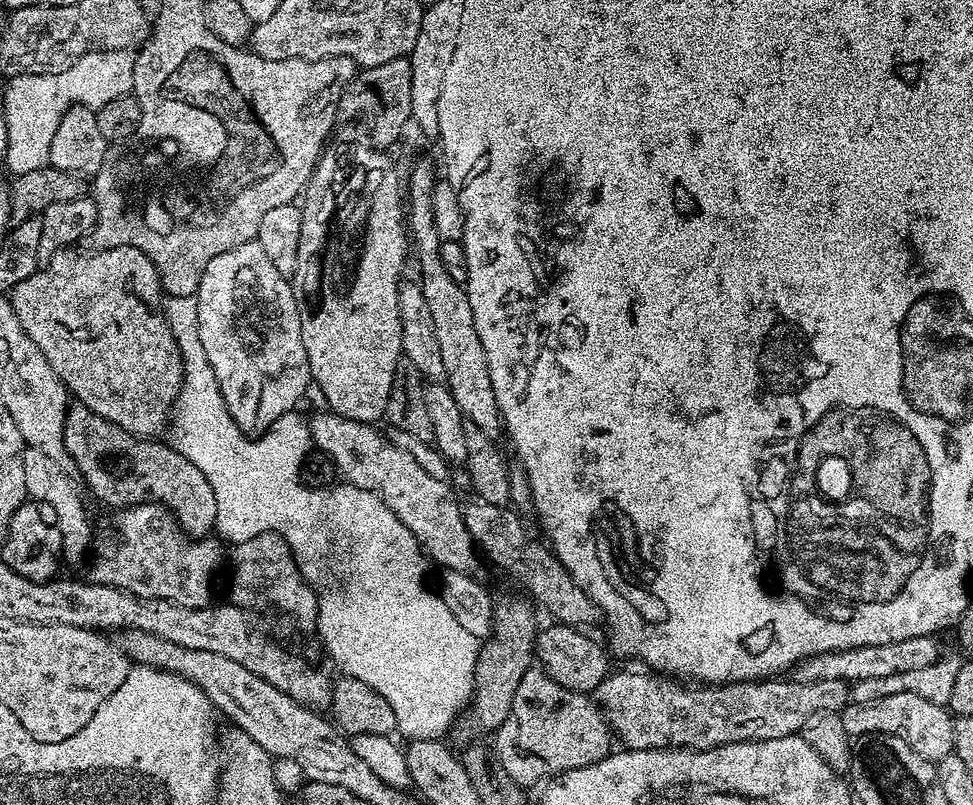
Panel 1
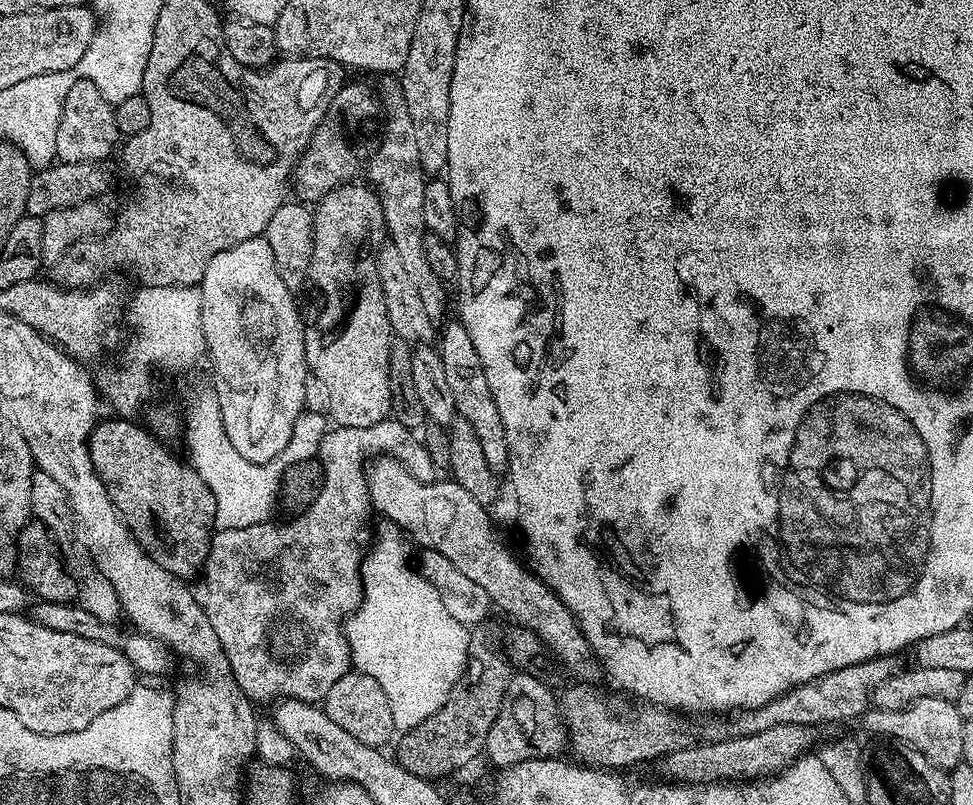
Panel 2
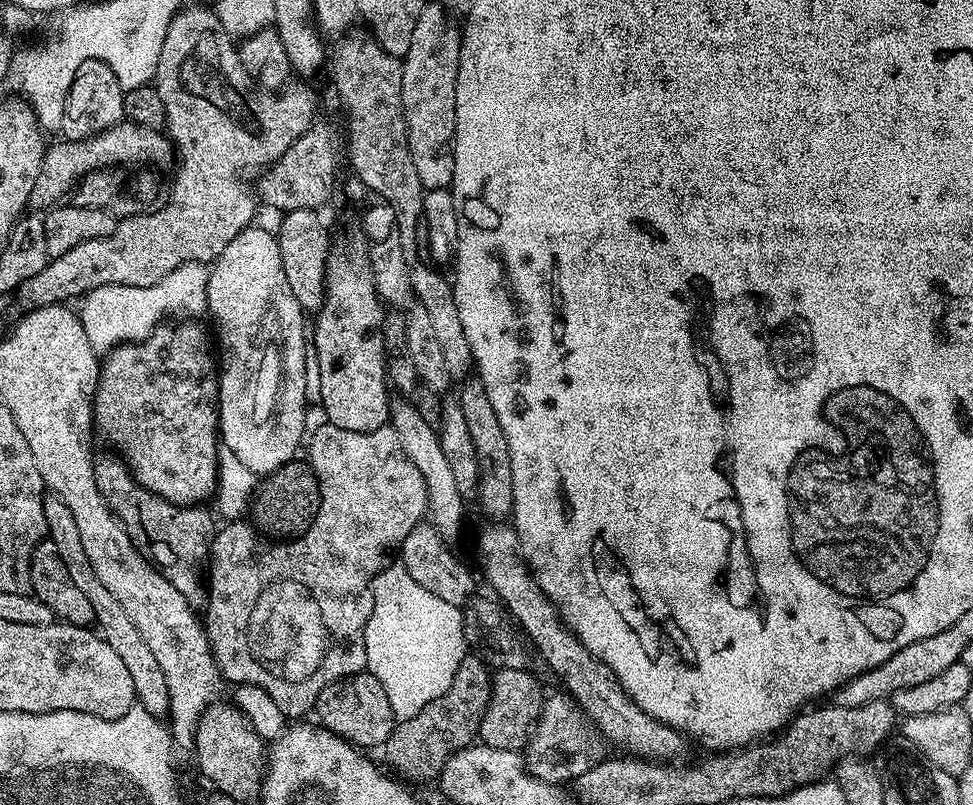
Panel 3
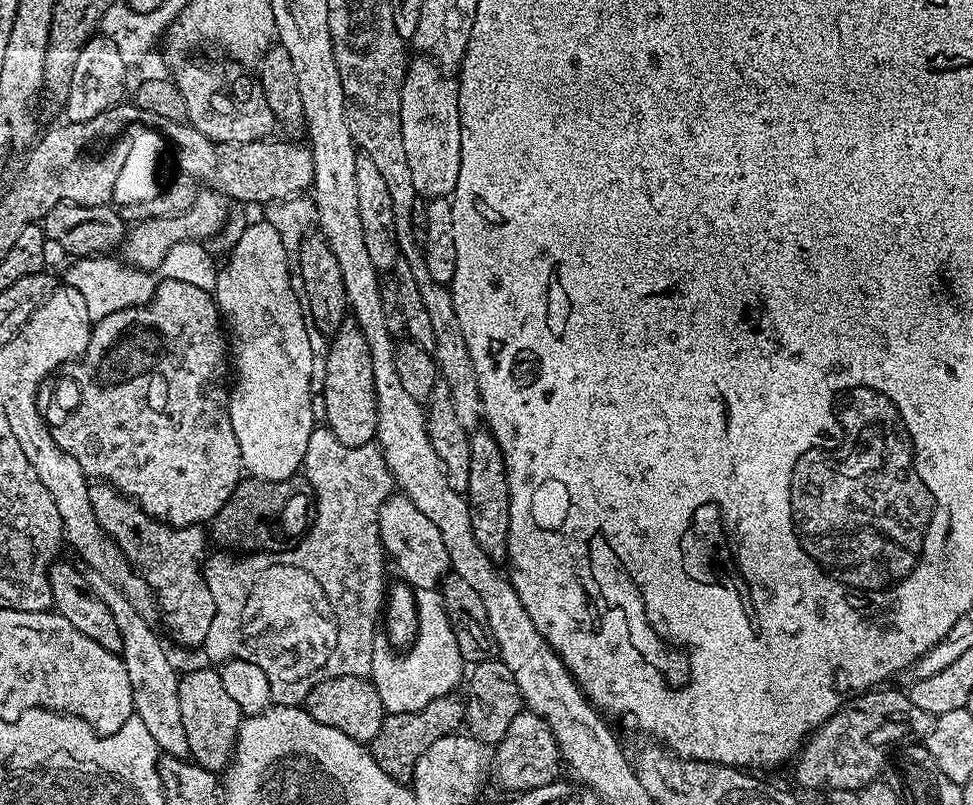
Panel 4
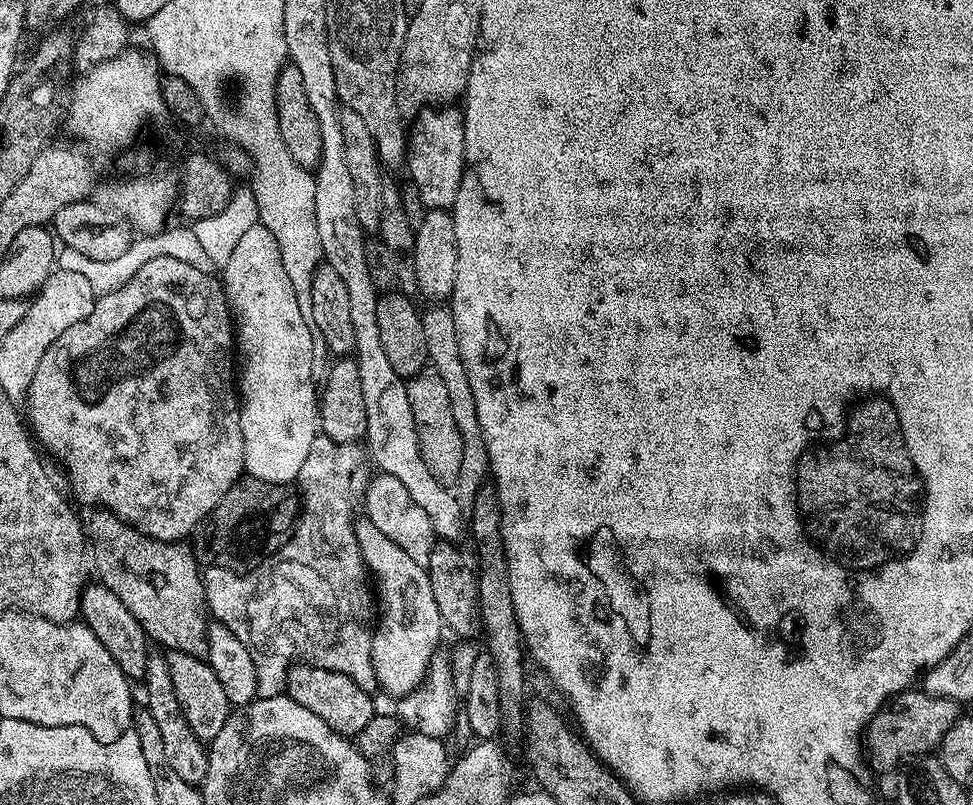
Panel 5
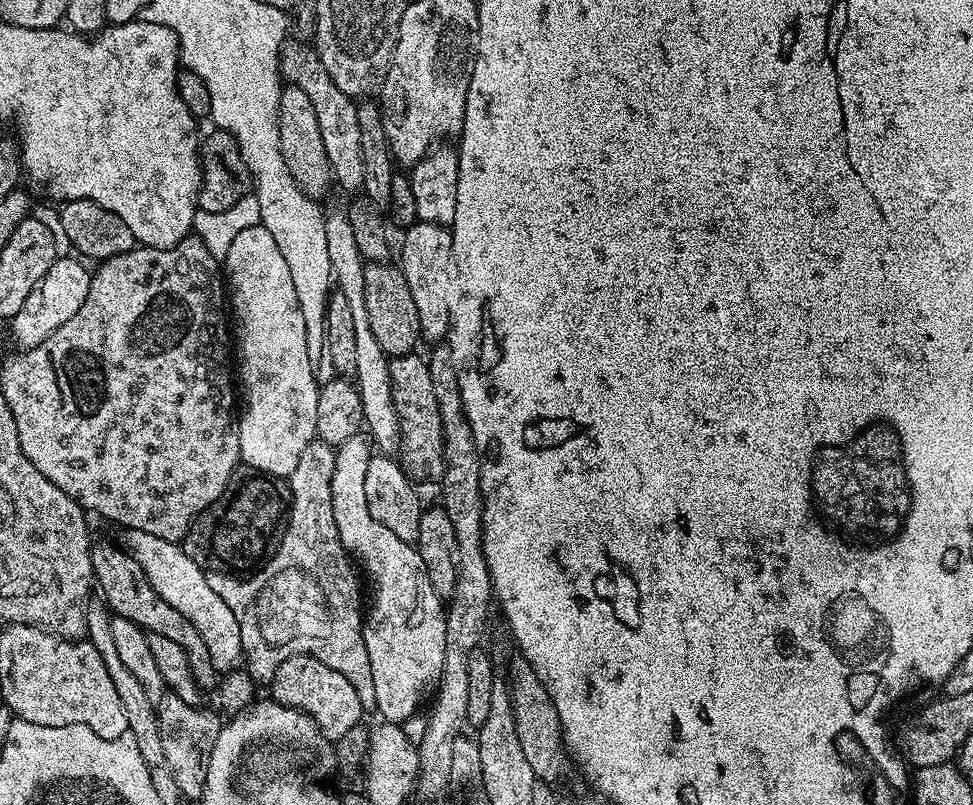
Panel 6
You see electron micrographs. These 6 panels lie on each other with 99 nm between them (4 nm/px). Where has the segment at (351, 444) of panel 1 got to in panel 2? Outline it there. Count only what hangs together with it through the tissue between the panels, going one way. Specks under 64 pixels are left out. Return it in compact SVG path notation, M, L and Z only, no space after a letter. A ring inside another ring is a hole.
M392 454L375 457L367 465L368 496L372 499L372 507L377 513L384 515L383 519L390 524L397 524L421 549L433 548L438 554L443 554L466 578L470 578L486 590L493 605L501 608L512 619L513 625L525 628L536 634L540 643L548 647L549 652L562 665L563 671L573 677L573 681L587 686L595 685L596 679L602 676L602 665L596 659L588 640L584 637L584 631L576 620L576 615L567 608L562 601L552 593L552 589L536 575L531 567L520 565L520 560L500 541L496 533L496 524L485 505L479 504L462 486L458 486L451 478L437 478L431 482L420 480L415 471L403 460Z

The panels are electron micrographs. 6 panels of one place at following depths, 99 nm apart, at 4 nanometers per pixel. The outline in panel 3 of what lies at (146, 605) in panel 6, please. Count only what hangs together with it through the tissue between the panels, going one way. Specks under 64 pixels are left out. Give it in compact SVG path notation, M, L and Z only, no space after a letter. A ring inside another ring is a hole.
M97 455L92 465L94 482L98 482L98 494L102 494L109 510L120 519L121 526L126 534L130 534L136 549L168 579L174 590L188 599L190 607L203 609L206 604L206 584L202 573L214 539L213 513L208 513L204 506L171 504L166 498L141 486L119 455L111 455Z

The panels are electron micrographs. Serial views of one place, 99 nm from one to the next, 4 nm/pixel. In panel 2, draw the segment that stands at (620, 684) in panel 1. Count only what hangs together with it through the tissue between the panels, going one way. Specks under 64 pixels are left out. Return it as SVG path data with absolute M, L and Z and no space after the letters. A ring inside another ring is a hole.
M889 659L867 660L861 664L848 666L842 670L836 670L826 674L817 680L811 680L805 684L799 684L792 688L784 696L776 696L766 706L758 706L751 710L740 710L735 713L733 720L724 721L724 718L693 718L679 710L661 708L654 704L641 703L640 708L633 710L629 716L623 716L610 701L604 696L599 696L595 687L587 686L579 682L573 683L573 688L568 688L559 697L558 703L561 709L566 710L566 727L568 729L568 744L577 761L585 766L594 768L607 768L609 770L625 770L632 768L635 764L644 764L647 760L653 762L668 756L678 750L693 748L701 742L713 740L727 740L734 736L749 736L759 734L762 730L770 730L770 726L821 726L820 724L844 724L847 720L859 721L864 713L869 711L872 703L872 695L880 687L892 679L894 669Z

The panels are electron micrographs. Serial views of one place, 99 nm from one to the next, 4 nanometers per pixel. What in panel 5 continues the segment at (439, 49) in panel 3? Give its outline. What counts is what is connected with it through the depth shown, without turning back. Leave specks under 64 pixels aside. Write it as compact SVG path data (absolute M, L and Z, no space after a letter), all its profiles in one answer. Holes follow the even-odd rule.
M425 106L415 113L410 124L408 154L406 157L407 179L418 186L425 209L451 209L464 173L464 113L459 107Z

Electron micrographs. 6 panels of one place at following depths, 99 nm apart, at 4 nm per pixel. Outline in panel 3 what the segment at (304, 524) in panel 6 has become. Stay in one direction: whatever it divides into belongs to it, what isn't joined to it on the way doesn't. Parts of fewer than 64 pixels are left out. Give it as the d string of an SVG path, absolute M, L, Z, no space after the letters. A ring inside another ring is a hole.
M321 422L313 432L311 429L306 440L306 452L307 448L306 459L312 465L320 483L320 505L310 530L306 530L306 534L302 534L296 540L271 542L244 522L229 523L224 526L228 528L222 529L221 532L219 529L215 533L210 549L210 563L206 568L206 611L202 616L202 623L208 634L208 644L212 648L212 656L216 660L221 677L225 681L230 680L233 685L254 684L264 688L266 694L270 694L270 698L274 700L274 706L277 706L286 718L307 717L304 715L307 712L309 715L315 709L318 694L326 685L334 683L335 680L348 679L367 669L364 627L372 613L372 583L380 571L388 567L406 534L410 534L410 530L416 528L416 525L425 519L428 510L428 491L422 474L418 474L414 462L406 458L402 450L402 442L398 442L398 434L392 427L355 432L342 430L342 426ZM307 590L312 595L308 600L305 597Z

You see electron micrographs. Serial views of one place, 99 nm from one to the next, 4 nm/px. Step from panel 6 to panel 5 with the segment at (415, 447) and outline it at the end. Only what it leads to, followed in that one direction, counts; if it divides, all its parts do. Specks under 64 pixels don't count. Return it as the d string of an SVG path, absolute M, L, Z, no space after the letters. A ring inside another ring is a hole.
M430 366L411 377L407 385L410 411L414 414L414 426L418 430L418 450L422 450L422 462L426 462L430 474L434 474L438 482L455 485L458 469L462 466L462 434L458 434L454 413L450 410L446 385L438 375L438 370Z

